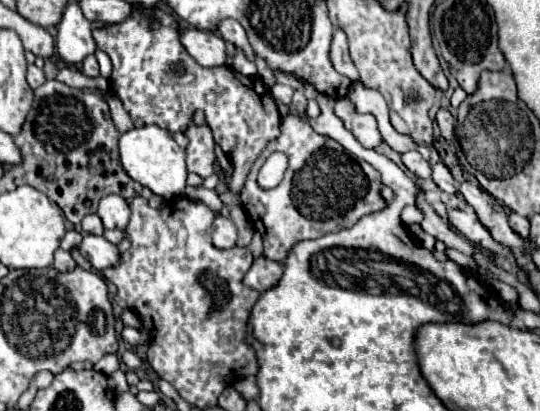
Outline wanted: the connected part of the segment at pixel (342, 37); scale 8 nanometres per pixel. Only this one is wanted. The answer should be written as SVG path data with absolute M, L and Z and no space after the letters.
M336 30L336 32L334 32L332 48L330 48L330 60L332 60L334 68L336 68L340 74L344 74L346 78L350 78L352 82L356 82L356 80L358 80L358 70L356 70L354 62L350 60L346 34L344 34L342 30Z

